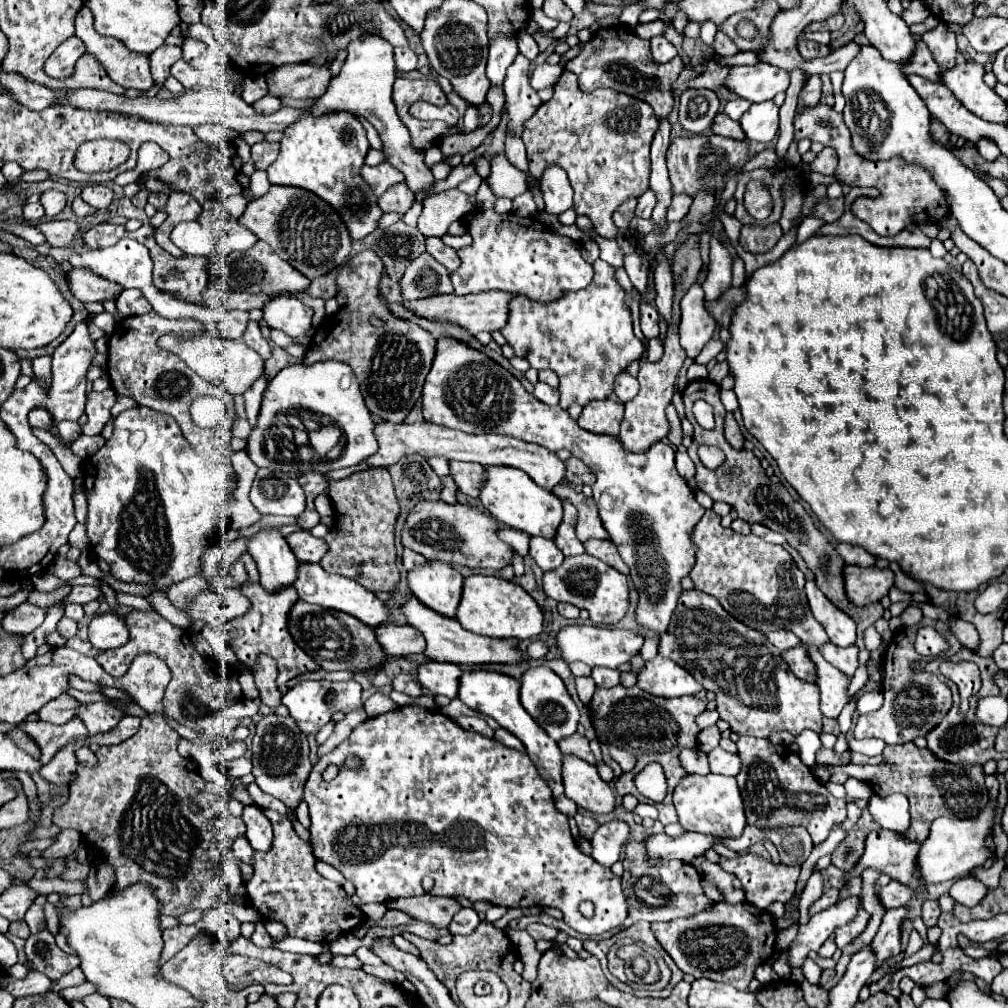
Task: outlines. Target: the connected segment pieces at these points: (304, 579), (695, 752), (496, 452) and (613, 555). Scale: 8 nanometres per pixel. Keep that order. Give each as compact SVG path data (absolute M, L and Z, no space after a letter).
M300 562L298 564L298 578L294 582L294 588L298 590L300 600L310 602L310 604L318 604L318 606L326 606L326 608L332 608L332 610L340 610L340 612L346 612L346 614L352 614L352 616L360 618L364 624L368 624L372 628L376 628L378 624L386 624L388 622L388 612L384 608L384 602L378 600L374 596L374 592L366 590L356 580L344 578L340 574L324 572L320 564Z
M682 748L678 760L686 772L698 772L700 775L710 773L708 756L698 748Z
M378 422L374 426L374 434L378 440L378 452L372 454L372 458L364 460L364 464L368 464L368 468L388 468L392 464L396 464L402 456L406 454L420 454L420 456L444 456L448 460L466 460L466 462L478 462L482 466L490 466L490 464L504 464L504 466L514 466L524 470L538 486L552 490L562 478L564 478L564 462L556 458L554 452L536 446L536 444L528 444L510 436L500 436L500 434L466 434L460 430L450 430L444 426L436 426L436 424L428 424L428 422Z
M594 538L594 540L584 542L584 548L586 548L586 554L592 554L592 556L600 558L602 562L606 562L612 568L620 570L622 574L628 574L628 566L620 558L620 554L618 554L618 550L616 550L616 546L614 546L612 540L596 540Z

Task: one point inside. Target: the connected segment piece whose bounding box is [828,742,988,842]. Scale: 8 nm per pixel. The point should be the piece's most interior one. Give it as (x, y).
(934, 788)

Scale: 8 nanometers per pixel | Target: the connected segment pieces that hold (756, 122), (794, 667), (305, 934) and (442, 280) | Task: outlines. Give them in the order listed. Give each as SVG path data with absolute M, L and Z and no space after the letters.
M768 100L760 104L752 104L740 118L740 126L748 140L770 142L778 132L778 106Z
M796 646L792 650L786 650L786 652L782 652L782 658L784 658L784 662L790 666L790 670L800 680L814 682L814 664L810 662L810 658L808 658L808 654L806 654L804 648Z
M272 812L272 850L254 852L252 878L246 880L246 892L250 906L260 914L262 920L278 920L288 928L288 936L312 940L312 942L332 942L338 936L356 928L364 914L356 908L344 888L336 882L326 880L314 868L314 856L310 846L294 832L292 822Z
M428 252L420 254L406 268L402 278L402 296L406 300L418 300L448 292L454 292L448 270L444 270L444 266L436 262Z

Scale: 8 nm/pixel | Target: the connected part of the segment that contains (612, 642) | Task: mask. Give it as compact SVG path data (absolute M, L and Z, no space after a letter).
M566 626L556 634L556 648L564 662L584 662L588 666L606 666L606 668L618 668L620 664L628 662L630 656L640 652L644 638L630 630L618 630L618 628L604 628L604 626Z

